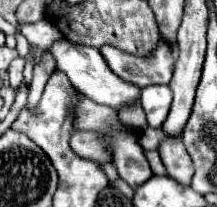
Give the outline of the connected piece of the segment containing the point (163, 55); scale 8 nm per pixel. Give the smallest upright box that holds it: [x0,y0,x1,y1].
[101,42,173,88]

